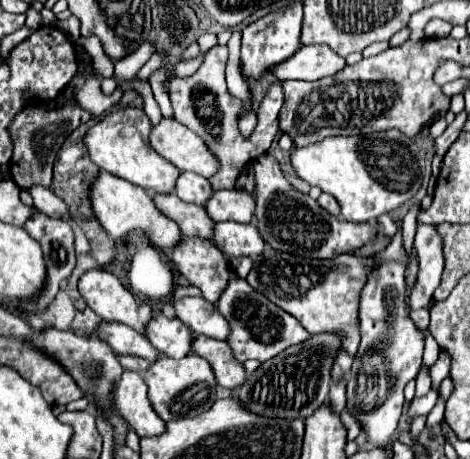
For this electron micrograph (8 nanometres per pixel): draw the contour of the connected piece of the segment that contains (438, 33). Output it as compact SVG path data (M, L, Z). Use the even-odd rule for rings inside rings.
M432 18L432 20L426 24L424 34L426 34L426 38L442 38L442 36L448 36L448 34L450 34L450 30L452 30L452 26L450 26L450 24L446 24L446 22L442 22L442 20Z

